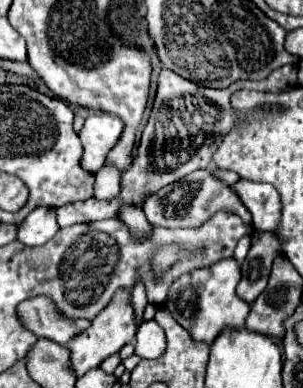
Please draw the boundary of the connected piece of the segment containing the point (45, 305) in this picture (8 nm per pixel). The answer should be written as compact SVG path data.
M33 297L17 307L17 317L29 331L37 337L51 339L55 343L65 345L73 335L79 335L89 327L85 319L69 319L61 315L57 305L49 297Z

